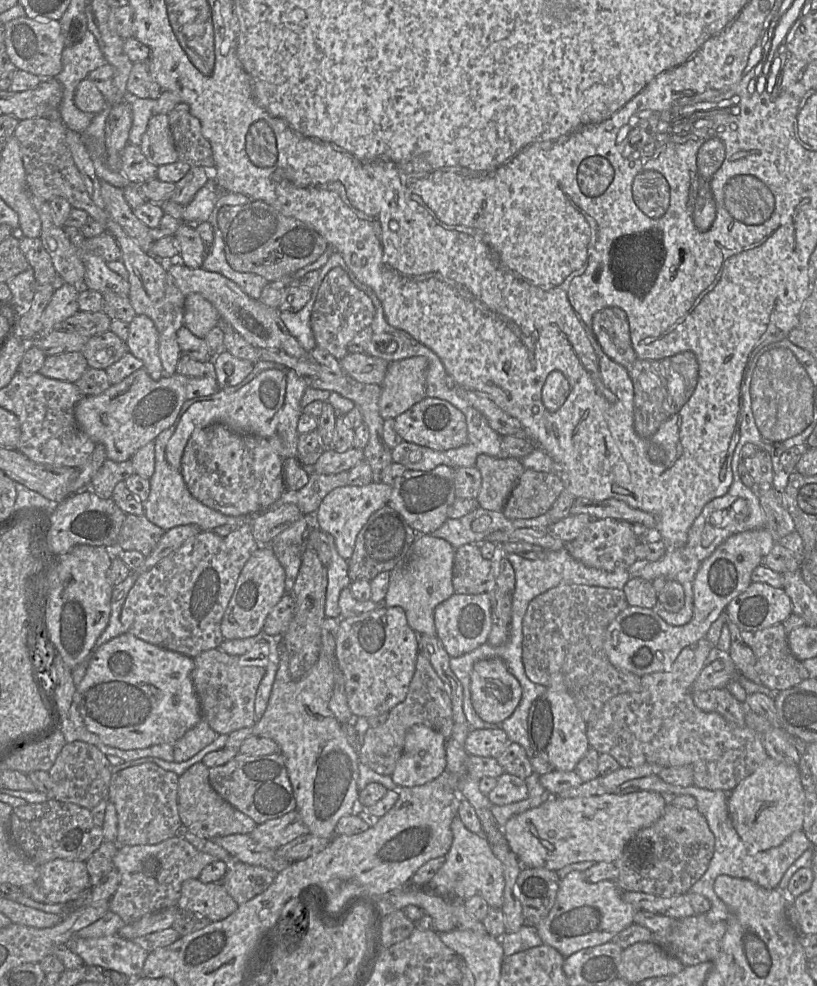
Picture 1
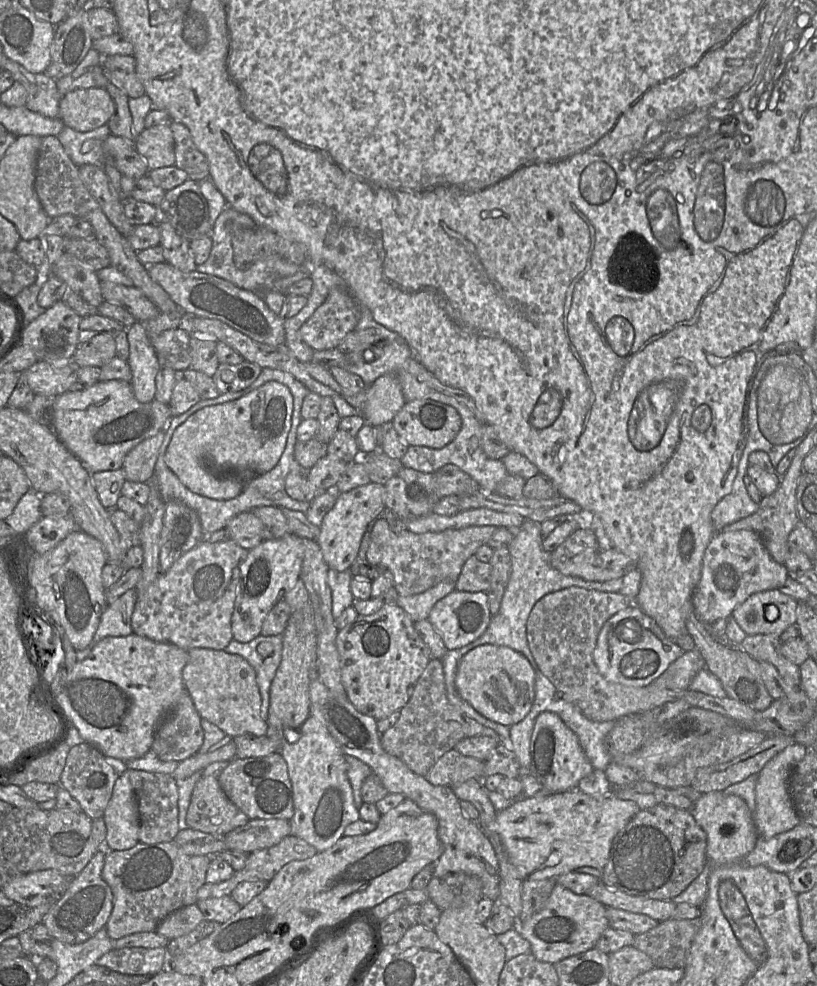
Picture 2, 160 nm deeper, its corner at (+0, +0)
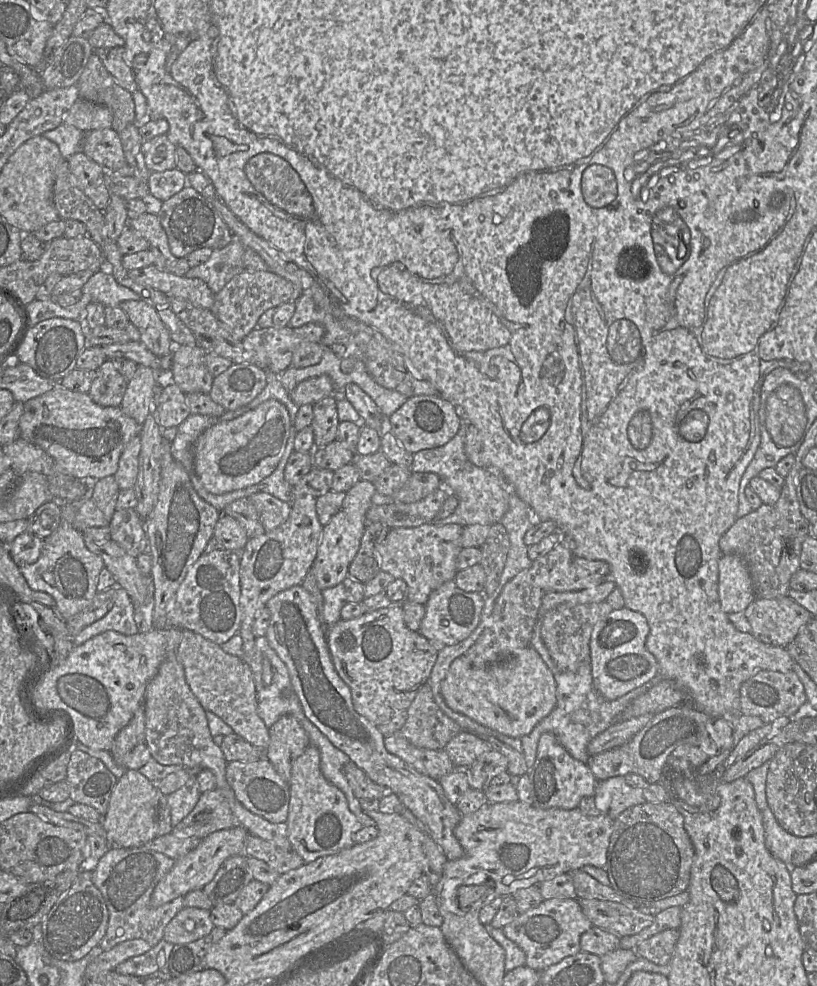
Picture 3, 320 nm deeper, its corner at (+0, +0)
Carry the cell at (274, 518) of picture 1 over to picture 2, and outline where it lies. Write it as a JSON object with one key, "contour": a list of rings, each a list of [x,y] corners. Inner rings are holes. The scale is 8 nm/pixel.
{"contour":[[[252,511],[233,517],[225,528],[228,530],[229,538],[247,550],[263,542],[263,523]]]}

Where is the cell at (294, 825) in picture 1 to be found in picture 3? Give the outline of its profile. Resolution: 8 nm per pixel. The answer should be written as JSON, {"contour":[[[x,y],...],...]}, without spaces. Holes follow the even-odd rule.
{"contour":[[[241,825],[215,831],[203,838],[200,843],[185,856],[175,861],[173,868],[162,878],[150,898],[154,908],[162,906],[177,897],[185,896],[194,890],[202,890],[217,873],[223,862],[234,855],[244,854],[244,841],[248,831]]]}

